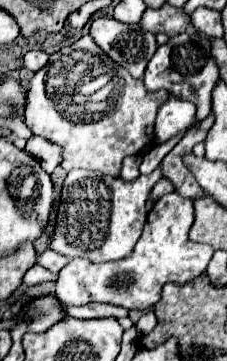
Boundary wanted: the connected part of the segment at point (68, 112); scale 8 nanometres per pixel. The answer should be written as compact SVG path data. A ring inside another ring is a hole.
M85 34L75 44L55 52L47 66L35 72L29 80L25 120L33 134L63 148L61 168L65 172L85 168L117 178L121 174L123 158L141 156L149 146L153 146L155 114L167 100L167 94L167 90L147 92L141 80L133 78L125 68L115 64L93 42L93 38ZM99 74L107 74L109 82L93 94L81 94L79 88Z

